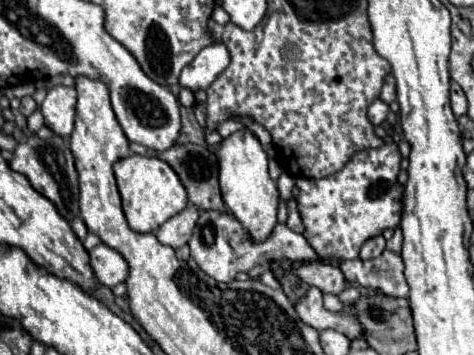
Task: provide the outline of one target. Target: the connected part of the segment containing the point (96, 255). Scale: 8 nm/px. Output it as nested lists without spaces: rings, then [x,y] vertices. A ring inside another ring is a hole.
[[[99,243],[89,251],[91,255],[91,267],[97,275],[97,281],[105,287],[113,287],[121,281],[127,279],[129,275],[129,265],[123,259],[123,255],[115,249],[111,249],[105,243]]]

